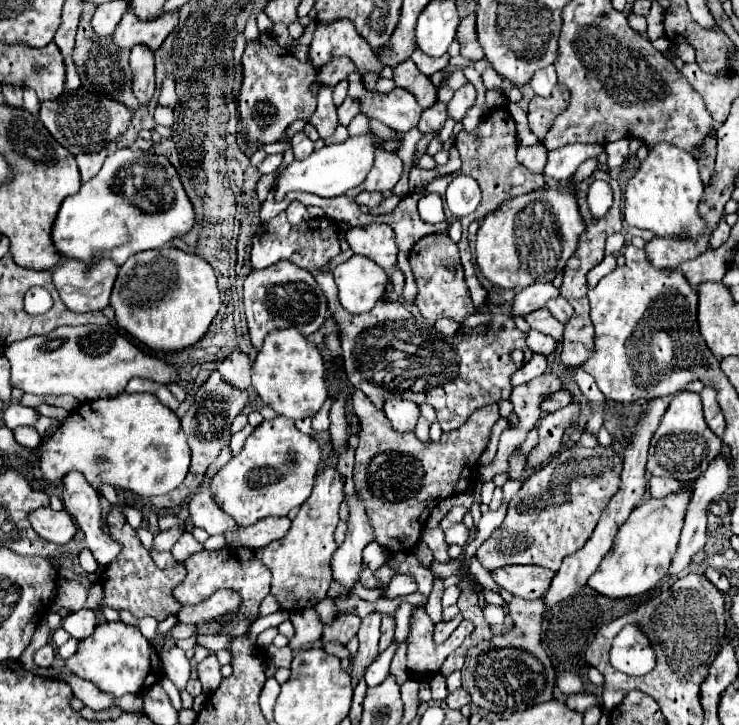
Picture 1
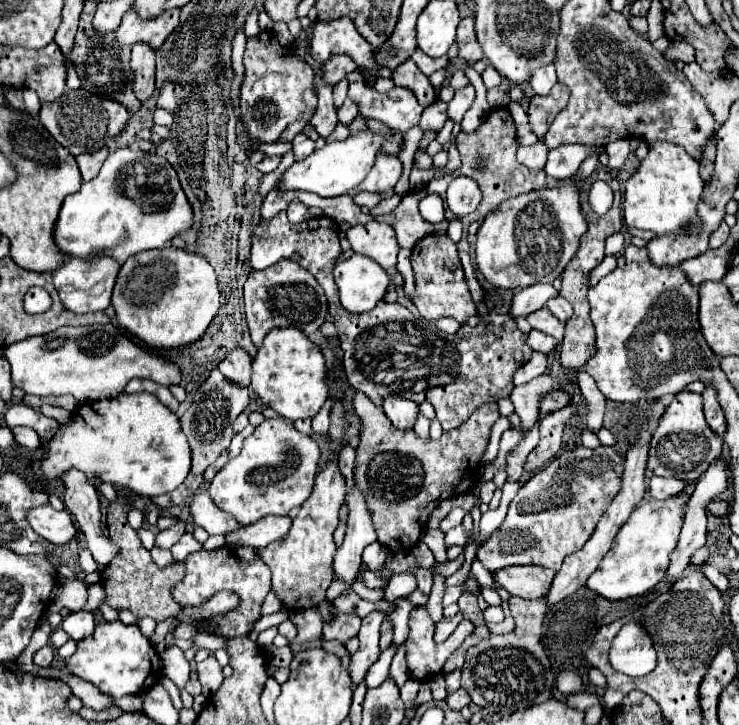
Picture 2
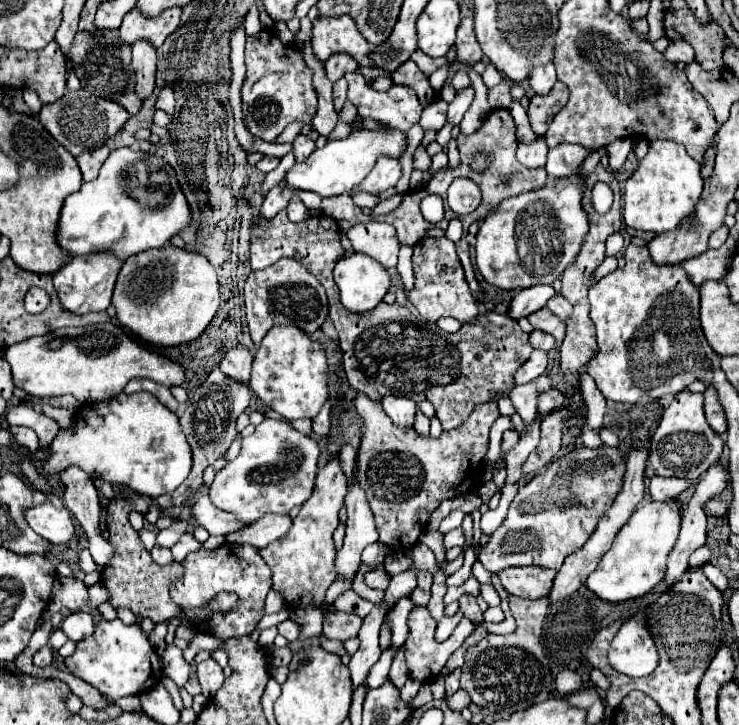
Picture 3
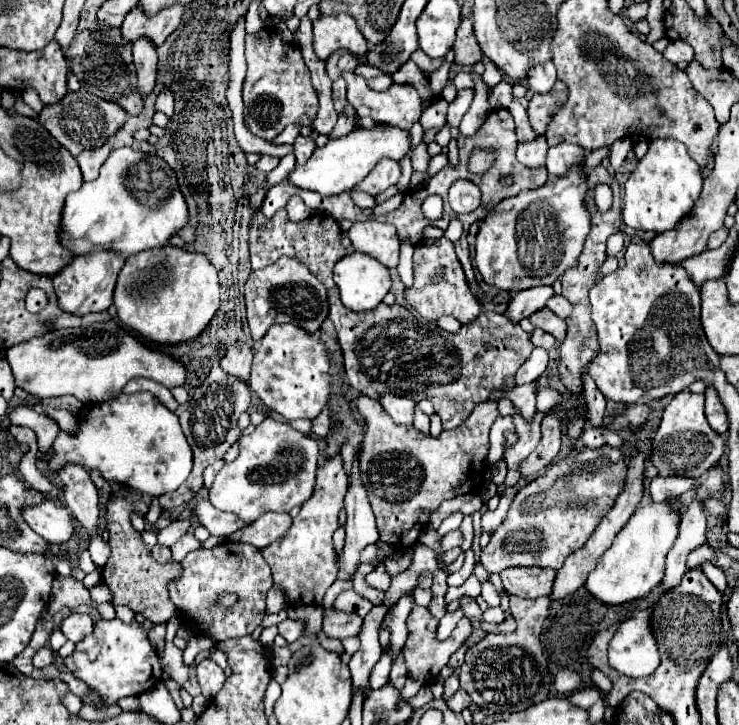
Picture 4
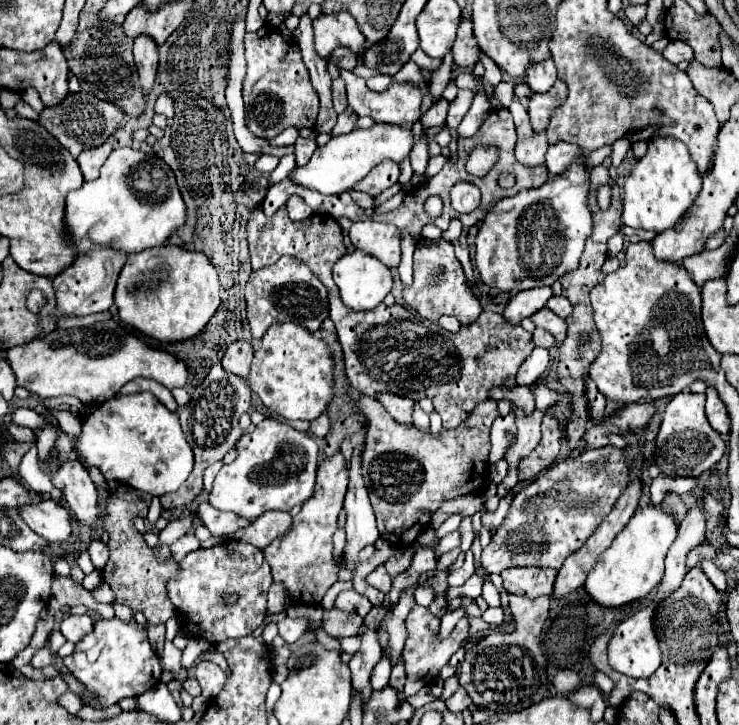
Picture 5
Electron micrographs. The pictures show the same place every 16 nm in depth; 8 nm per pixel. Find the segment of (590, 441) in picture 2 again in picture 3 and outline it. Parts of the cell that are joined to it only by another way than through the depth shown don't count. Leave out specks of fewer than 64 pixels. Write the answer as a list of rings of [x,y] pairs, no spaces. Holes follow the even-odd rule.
[[[584,426],[584,430],[582,430],[580,442],[582,442],[584,446],[588,446],[588,448],[598,448],[598,446],[604,444],[602,438],[600,438],[600,430],[592,430],[592,428],[586,428],[586,426]]]

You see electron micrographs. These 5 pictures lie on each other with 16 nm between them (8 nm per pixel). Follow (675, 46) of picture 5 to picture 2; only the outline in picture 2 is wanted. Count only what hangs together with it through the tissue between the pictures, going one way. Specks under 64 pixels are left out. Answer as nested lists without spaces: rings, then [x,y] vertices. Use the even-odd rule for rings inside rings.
[[[672,42],[668,46],[668,50],[664,52],[664,56],[670,60],[670,62],[676,62],[676,60],[682,60],[686,64],[694,62],[694,52],[692,52],[692,46],[690,44],[684,44],[684,42]]]

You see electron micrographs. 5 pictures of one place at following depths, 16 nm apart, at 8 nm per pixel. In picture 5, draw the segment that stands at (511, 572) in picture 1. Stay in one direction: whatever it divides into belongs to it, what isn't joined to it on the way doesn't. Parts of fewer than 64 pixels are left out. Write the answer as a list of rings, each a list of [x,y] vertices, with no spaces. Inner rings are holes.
[[[508,568],[506,572],[502,572],[502,580],[508,592],[536,598],[552,594],[556,574],[558,572],[552,568]]]

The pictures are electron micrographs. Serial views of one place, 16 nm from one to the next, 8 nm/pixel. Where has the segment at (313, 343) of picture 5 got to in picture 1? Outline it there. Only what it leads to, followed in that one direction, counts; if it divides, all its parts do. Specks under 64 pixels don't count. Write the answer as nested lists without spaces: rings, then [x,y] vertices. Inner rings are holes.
[[[294,328],[270,332],[252,364],[252,388],[280,416],[292,420],[312,418],[328,398],[326,364],[318,346]]]

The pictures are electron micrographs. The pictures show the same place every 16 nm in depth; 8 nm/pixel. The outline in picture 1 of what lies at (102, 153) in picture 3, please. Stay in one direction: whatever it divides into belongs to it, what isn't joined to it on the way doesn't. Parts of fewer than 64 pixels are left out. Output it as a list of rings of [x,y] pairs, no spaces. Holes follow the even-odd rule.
[[[102,148],[100,152],[80,154],[76,158],[78,168],[80,168],[80,174],[82,174],[82,182],[88,182],[90,178],[94,178],[98,174],[98,170],[102,168],[102,162],[104,162],[106,156],[108,156],[108,148]]]

